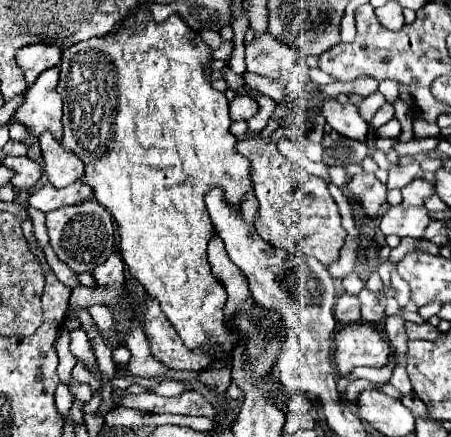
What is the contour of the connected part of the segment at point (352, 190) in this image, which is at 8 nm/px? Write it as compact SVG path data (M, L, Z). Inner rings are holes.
M361 173L361 175L353 175L347 183L347 195L353 197L361 209L365 211L365 215L369 219L375 219L381 215L387 195L387 185L383 185L375 175L371 173Z

